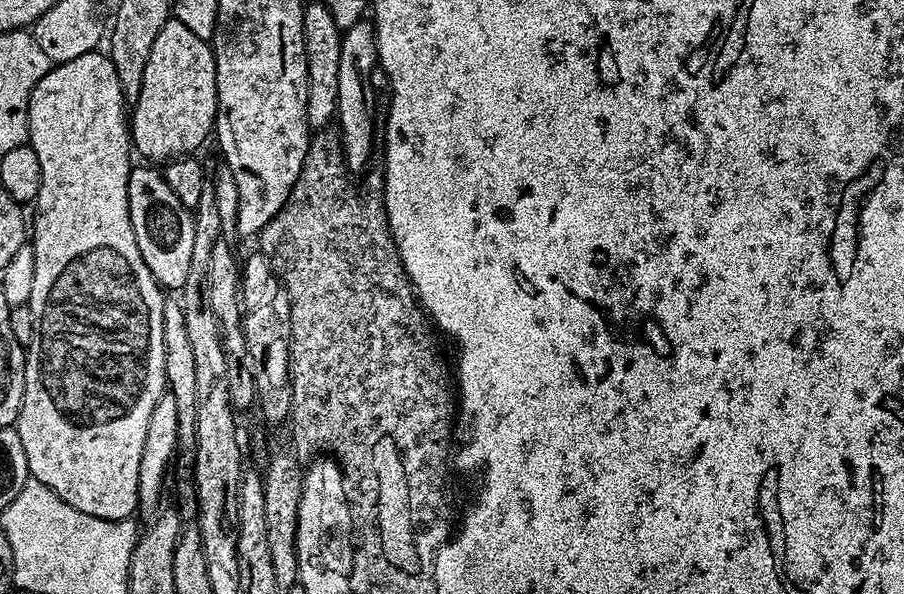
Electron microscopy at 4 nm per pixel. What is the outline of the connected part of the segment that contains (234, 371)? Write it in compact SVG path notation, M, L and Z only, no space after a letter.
M220 239L214 246L210 261L210 282L208 283L208 301L210 310L214 310L214 318L218 318L220 323L220 334L224 338L224 352L228 355L230 371L230 398L232 406L237 410L253 407L257 399L256 384L252 380L249 365L244 359L248 350L246 338L244 337L244 326L242 323L242 309L240 307L240 274L242 271L241 261L236 261L236 256L232 253L232 248L227 239Z

